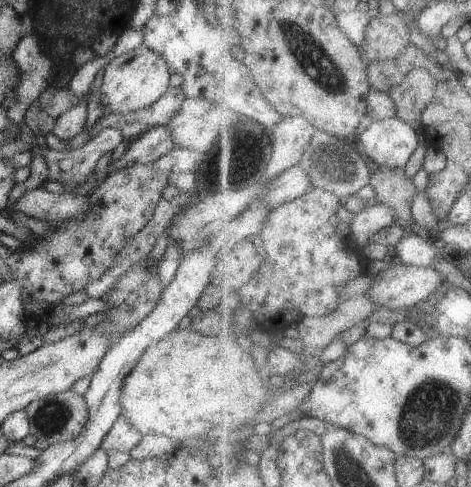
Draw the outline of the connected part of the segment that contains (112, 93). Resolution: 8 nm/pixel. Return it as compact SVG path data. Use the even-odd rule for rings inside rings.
M139 46L121 56L115 57L105 67L102 93L102 105L105 107L104 115L126 114L141 108L153 105L167 90L170 89L169 77L172 71L168 63L156 54L153 50L145 46Z

